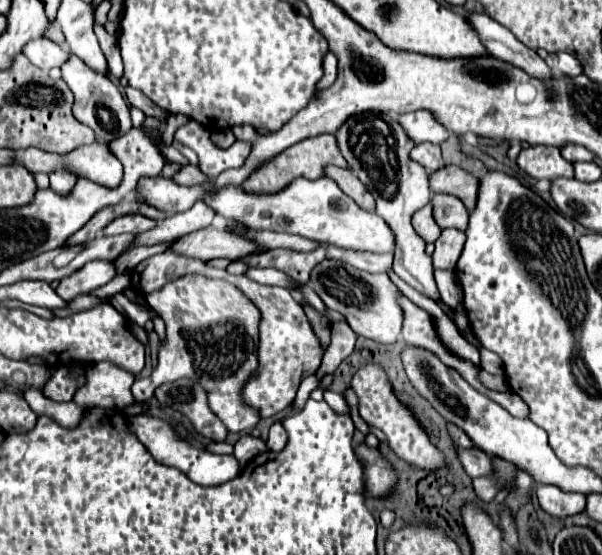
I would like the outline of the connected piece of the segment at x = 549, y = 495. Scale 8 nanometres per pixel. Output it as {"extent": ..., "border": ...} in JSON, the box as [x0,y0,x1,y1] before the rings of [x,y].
{"extent":[536,485,586,519],"border":[[[538,485],[536,489],[540,507],[558,519],[574,517],[574,513],[582,513],[586,509],[586,495],[582,493],[562,493],[556,485]]]}

